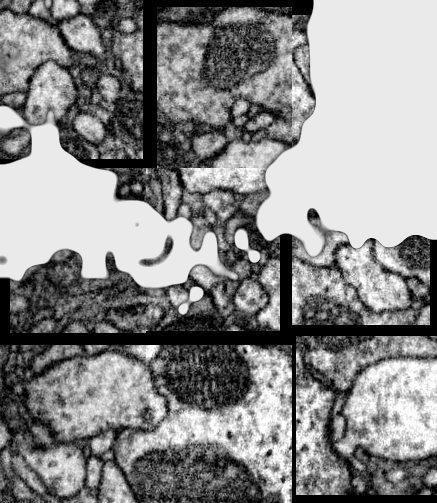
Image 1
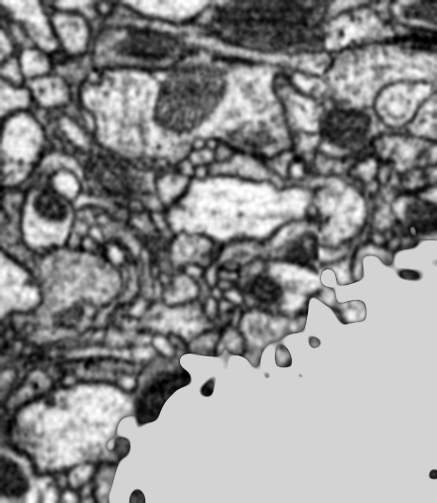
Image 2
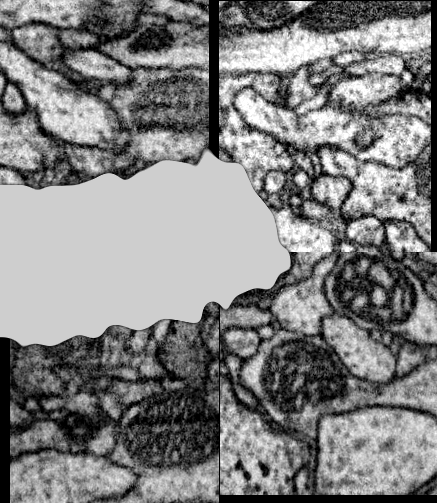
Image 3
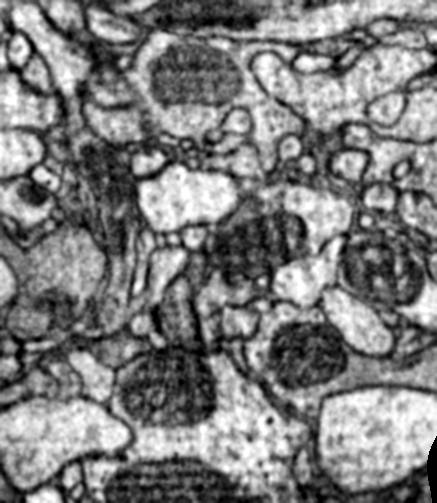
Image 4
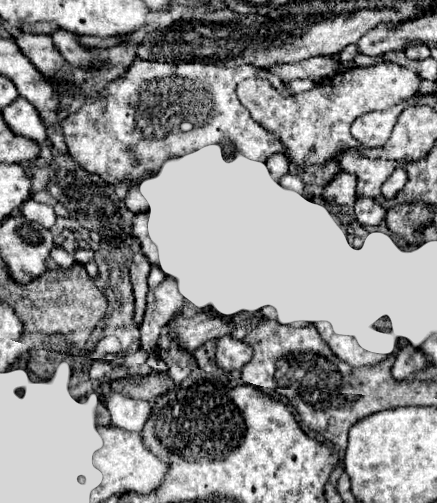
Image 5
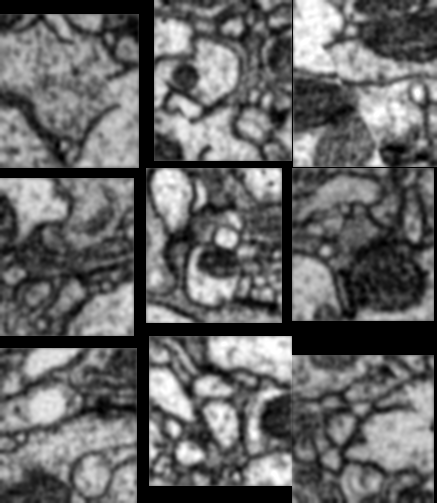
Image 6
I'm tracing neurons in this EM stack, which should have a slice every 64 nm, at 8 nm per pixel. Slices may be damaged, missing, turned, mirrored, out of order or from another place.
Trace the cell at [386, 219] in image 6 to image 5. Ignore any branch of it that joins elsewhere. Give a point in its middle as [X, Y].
[206, 357]

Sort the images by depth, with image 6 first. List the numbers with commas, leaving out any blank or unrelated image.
6, 2, 1, 5, 4, 3

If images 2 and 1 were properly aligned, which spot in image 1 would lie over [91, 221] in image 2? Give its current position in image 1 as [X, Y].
[131, 173]

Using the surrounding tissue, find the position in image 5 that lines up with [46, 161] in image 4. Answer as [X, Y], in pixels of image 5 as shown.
[37, 198]

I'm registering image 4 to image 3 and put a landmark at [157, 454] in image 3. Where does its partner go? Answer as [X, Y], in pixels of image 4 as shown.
[148, 409]

